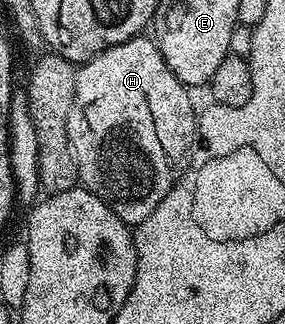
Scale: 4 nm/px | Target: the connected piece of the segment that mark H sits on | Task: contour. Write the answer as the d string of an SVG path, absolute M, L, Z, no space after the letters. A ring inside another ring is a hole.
M138 35L132 37L130 41L112 45L110 49L96 53L91 60L84 62L78 68L75 79L75 103L71 107L71 115L67 119L67 135L75 155L80 184L95 195L99 195L99 199L103 199L103 203L107 203L111 207L111 211L115 211L115 215L119 215L119 219L123 219L125 224L130 227L141 225L147 219L147 215L151 215L155 211L155 207L159 207L159 203L165 198L167 191L171 191L173 184L181 180L185 170L189 168L190 153L195 145L193 137L198 136L199 113L196 108L193 110L193 101L189 98L190 90L173 74L171 67L167 67L161 54L160 44L154 38L152 41L151 38L145 36Z

